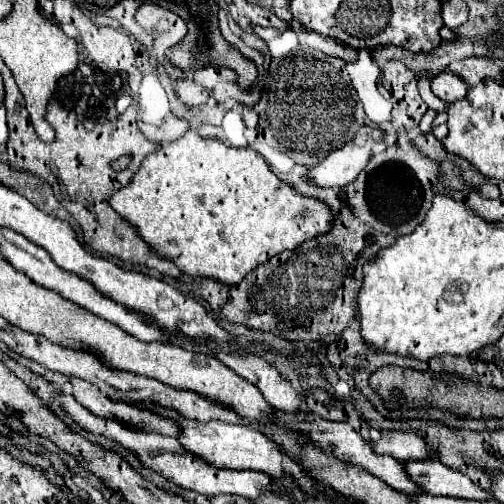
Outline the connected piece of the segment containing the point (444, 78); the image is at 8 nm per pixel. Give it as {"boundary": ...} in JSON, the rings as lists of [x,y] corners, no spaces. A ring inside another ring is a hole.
{"boundary":[[[444,71],[432,79],[432,93],[446,103],[460,101],[466,91],[468,85],[464,85],[464,81],[460,81],[460,77],[456,77],[452,71]]]}

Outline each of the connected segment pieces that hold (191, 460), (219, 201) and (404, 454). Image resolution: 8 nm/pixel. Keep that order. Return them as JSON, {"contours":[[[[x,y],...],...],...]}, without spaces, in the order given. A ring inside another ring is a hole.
{"contours":[[[[68,385],[62,387],[62,391],[58,395],[58,401],[60,401],[60,407],[66,411],[66,415],[70,415],[80,429],[84,429],[88,433],[104,435],[104,437],[116,441],[124,449],[132,451],[144,467],[148,467],[154,473],[166,477],[168,481],[172,481],[174,485],[178,485],[182,489],[190,489],[190,491],[196,491],[196,493],[202,493],[202,495],[230,493],[230,495],[240,495],[240,497],[246,497],[246,499],[256,499],[256,497],[264,495],[266,487],[274,489],[270,479],[266,475],[262,475],[260,471],[230,471],[230,469],[224,471],[224,469],[216,469],[214,465],[208,465],[208,463],[200,461],[200,457],[192,457],[192,453],[184,453],[184,449],[180,449],[180,443],[176,441],[176,437],[160,435],[160,433],[140,433],[140,431],[134,431],[134,429],[122,425],[120,421],[108,421],[108,419],[100,419],[100,417],[88,413],[88,409],[84,409],[72,397]]],[[[194,131],[150,153],[130,183],[108,197],[108,205],[138,231],[158,257],[172,261],[186,275],[210,277],[224,285],[240,283],[246,273],[268,261],[268,257],[296,249],[306,239],[328,233],[332,223],[332,213],[324,203],[302,197],[290,185],[282,183],[252,147],[226,147],[222,141],[202,139]]],[[[384,431],[380,433],[380,441],[374,441],[374,449],[380,453],[392,453],[394,457],[400,459],[428,459],[428,455],[424,455],[424,441],[420,441],[420,435],[414,431]]]]}

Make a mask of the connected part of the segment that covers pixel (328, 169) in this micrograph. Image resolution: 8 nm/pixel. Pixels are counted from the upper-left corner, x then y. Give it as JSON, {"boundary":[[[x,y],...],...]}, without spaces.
{"boundary":[[[360,127],[350,145],[330,153],[322,163],[308,169],[306,179],[316,187],[342,187],[356,179],[372,155],[372,145],[382,139],[382,131],[374,127]]]}

